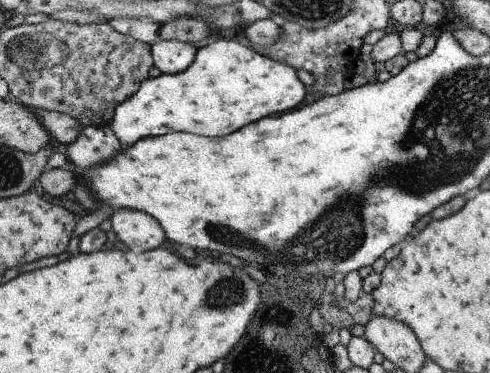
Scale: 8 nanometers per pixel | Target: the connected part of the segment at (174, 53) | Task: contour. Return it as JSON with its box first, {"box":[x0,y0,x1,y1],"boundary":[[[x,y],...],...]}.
{"box":[153,40,197,74],"boundary":[[[157,40],[153,43],[154,66],[163,74],[177,74],[193,64],[197,52],[191,43]]]}

